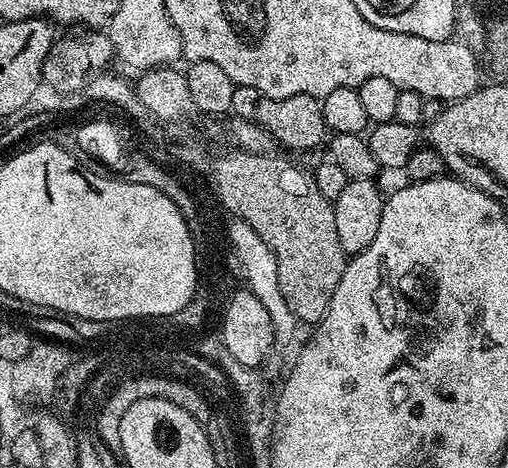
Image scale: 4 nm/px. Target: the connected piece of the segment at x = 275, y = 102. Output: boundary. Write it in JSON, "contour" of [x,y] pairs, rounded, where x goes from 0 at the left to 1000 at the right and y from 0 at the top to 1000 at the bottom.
{"contour":[[[463,186],[459,190],[459,224],[453,233],[465,256],[496,263],[533,286],[535,299],[573,323],[612,323],[618,314],[634,316],[648,282],[636,248],[636,222],[606,203],[585,207],[522,207],[522,199],[506,199],[506,190]]]}

